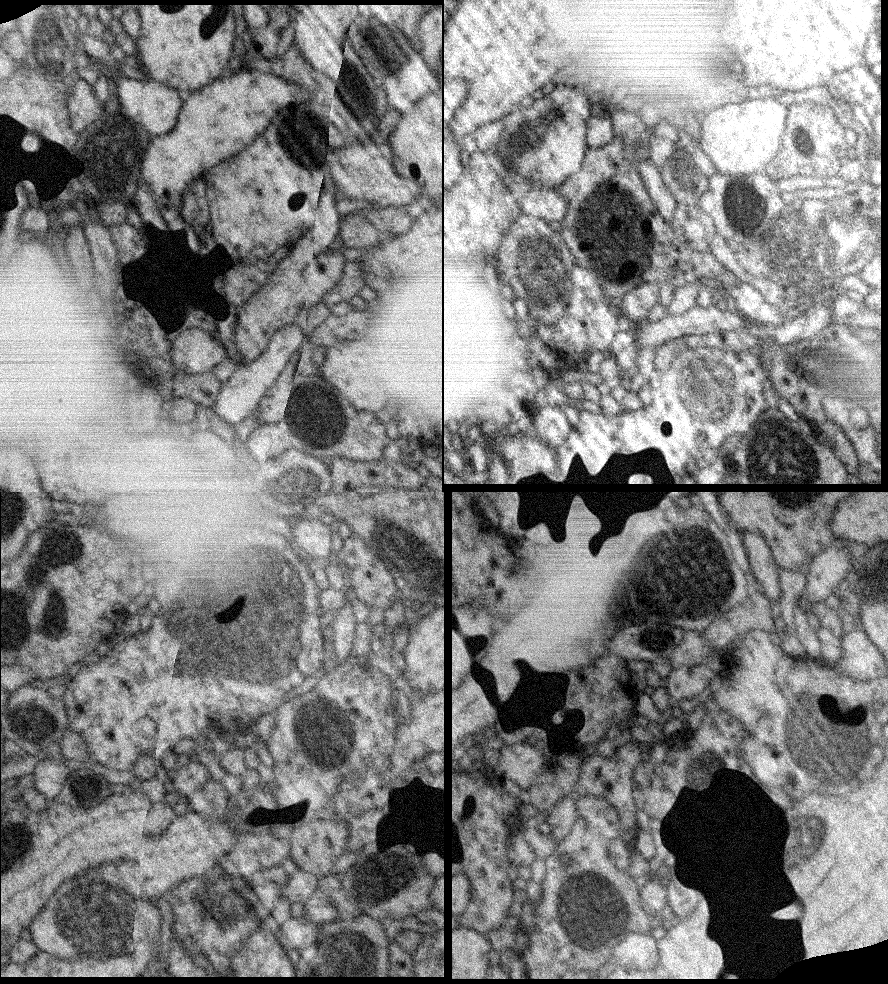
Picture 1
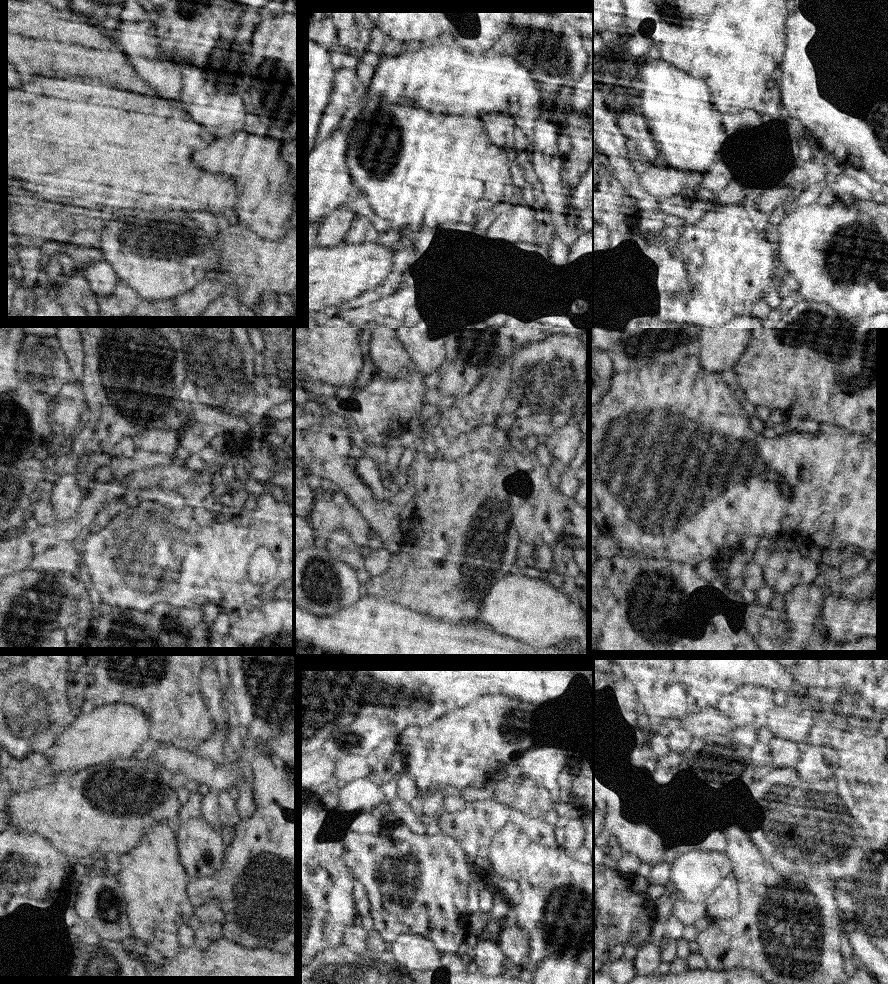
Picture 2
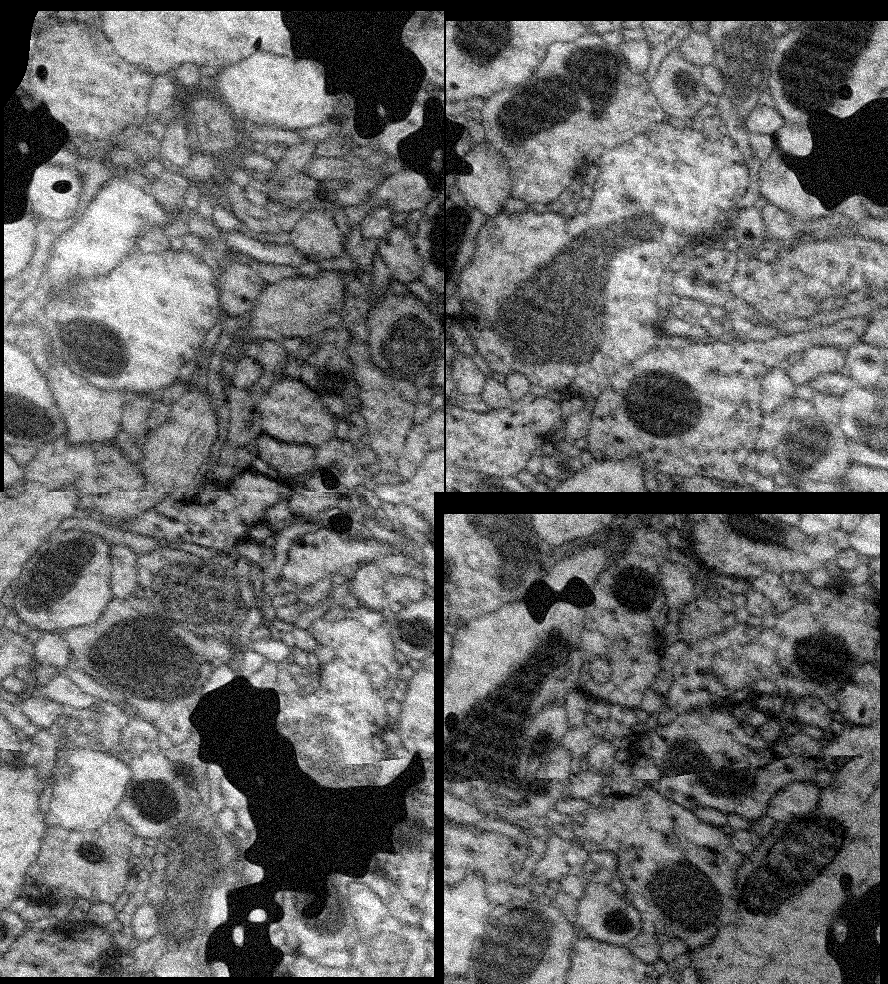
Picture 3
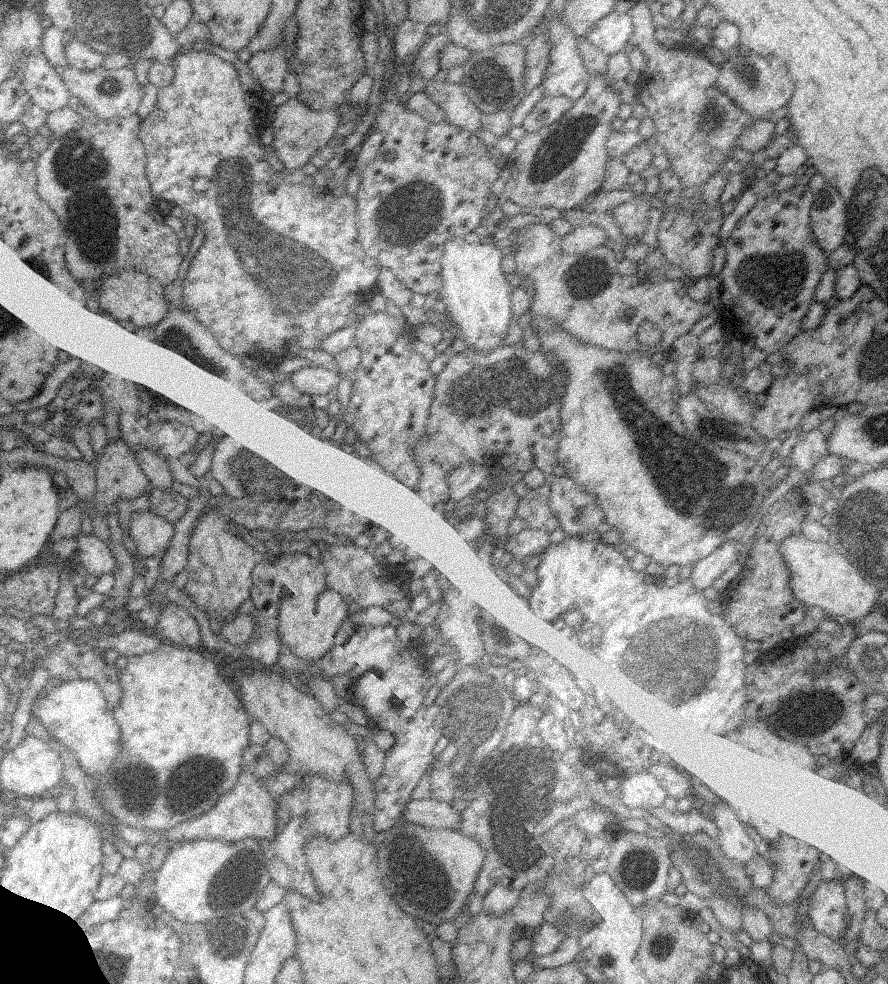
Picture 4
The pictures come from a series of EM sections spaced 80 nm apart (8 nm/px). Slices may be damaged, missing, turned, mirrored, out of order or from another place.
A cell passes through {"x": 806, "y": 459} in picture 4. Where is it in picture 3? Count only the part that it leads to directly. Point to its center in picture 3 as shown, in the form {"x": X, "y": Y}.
{"x": 564, "y": 857}

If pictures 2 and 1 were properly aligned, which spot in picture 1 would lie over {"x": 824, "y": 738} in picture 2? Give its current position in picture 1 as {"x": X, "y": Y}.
{"x": 271, "y": 919}

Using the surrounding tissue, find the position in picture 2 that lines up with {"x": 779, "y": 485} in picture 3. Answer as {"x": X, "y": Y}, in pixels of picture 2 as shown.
{"x": 676, "y": 763}

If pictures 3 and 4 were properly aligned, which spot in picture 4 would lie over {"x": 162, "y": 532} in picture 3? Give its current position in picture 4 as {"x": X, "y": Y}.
{"x": 413, "y": 774}

